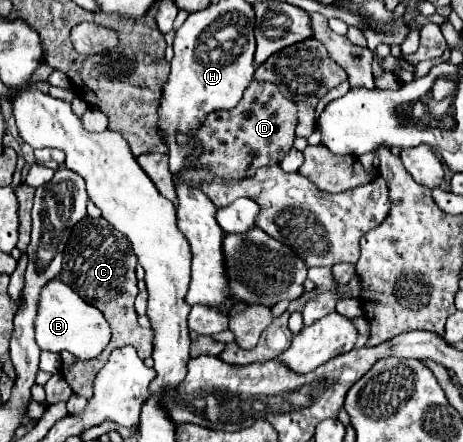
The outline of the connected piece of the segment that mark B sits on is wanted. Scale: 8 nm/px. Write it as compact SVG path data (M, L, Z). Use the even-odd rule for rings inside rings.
M58 279L50 281L44 287L38 305L38 319L34 325L36 325L36 343L40 349L54 353L70 351L78 359L94 359L110 343L110 327L102 311L86 303L74 289L70 289Z

